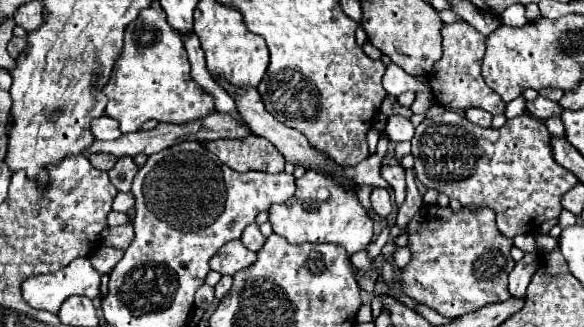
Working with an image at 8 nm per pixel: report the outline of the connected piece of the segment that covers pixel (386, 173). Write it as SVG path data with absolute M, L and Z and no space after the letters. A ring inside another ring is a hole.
M381 166L381 176L395 188L395 204L401 208L405 202L405 170L401 166Z

